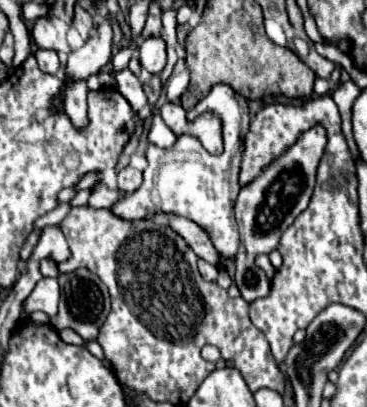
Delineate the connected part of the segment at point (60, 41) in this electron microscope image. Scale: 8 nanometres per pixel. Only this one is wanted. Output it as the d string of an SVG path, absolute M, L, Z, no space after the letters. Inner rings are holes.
M45 16L39 18L31 30L31 36L39 48L55 50L61 60L67 58L69 54L69 44L67 44L67 30L69 22L59 18L59 16Z

